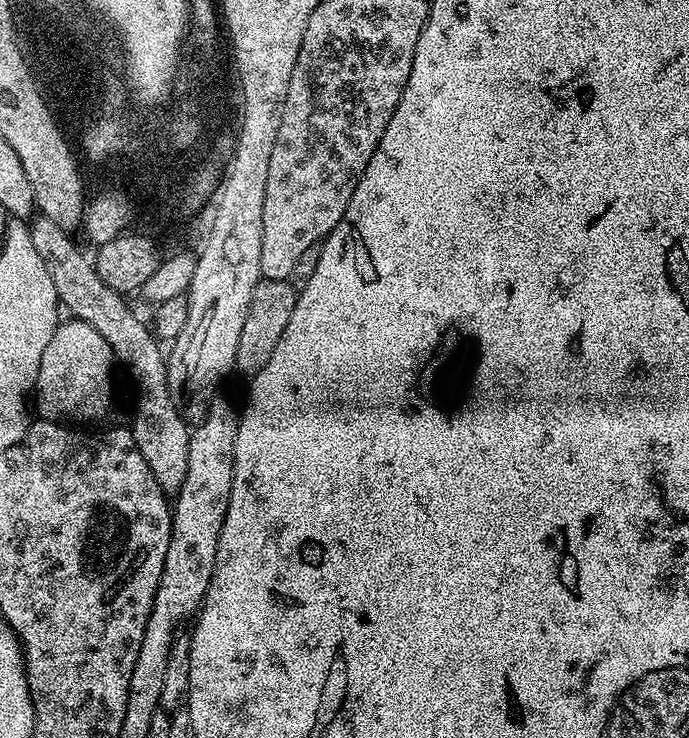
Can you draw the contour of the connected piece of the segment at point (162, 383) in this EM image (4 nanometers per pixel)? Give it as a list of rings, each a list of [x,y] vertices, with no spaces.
[[[37,215],[31,221],[29,227],[30,242],[34,242],[34,250],[38,250],[42,262],[46,262],[46,270],[50,273],[50,278],[54,282],[56,296],[62,302],[66,302],[73,317],[98,330],[102,338],[112,351],[112,359],[117,365],[124,367],[124,372],[128,375],[128,380],[132,383],[132,424],[130,431],[142,458],[146,458],[146,466],[150,466],[150,474],[162,486],[165,494],[175,494],[179,492],[182,482],[186,482],[186,458],[190,454],[190,425],[182,418],[182,414],[174,406],[172,395],[168,389],[168,365],[165,353],[160,353],[161,341],[156,338],[153,329],[143,324],[134,313],[128,309],[128,304],[121,293],[110,290],[99,278],[96,277],[96,268],[91,259],[84,257],[84,252],[71,240],[69,229],[58,226],[58,222],[50,222],[50,218]]]

